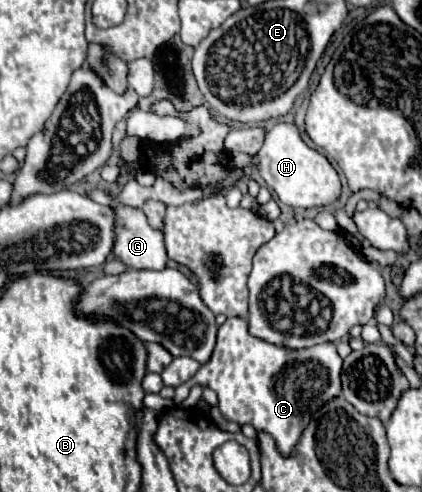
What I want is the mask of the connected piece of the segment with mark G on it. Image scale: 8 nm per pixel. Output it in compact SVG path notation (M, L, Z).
M111 204L111 210L115 214L115 244L113 244L113 256L117 262L125 264L127 268L147 268L147 270L161 270L167 266L169 258L163 244L163 232L149 226L145 220L145 214L139 208L125 206L125 204Z

